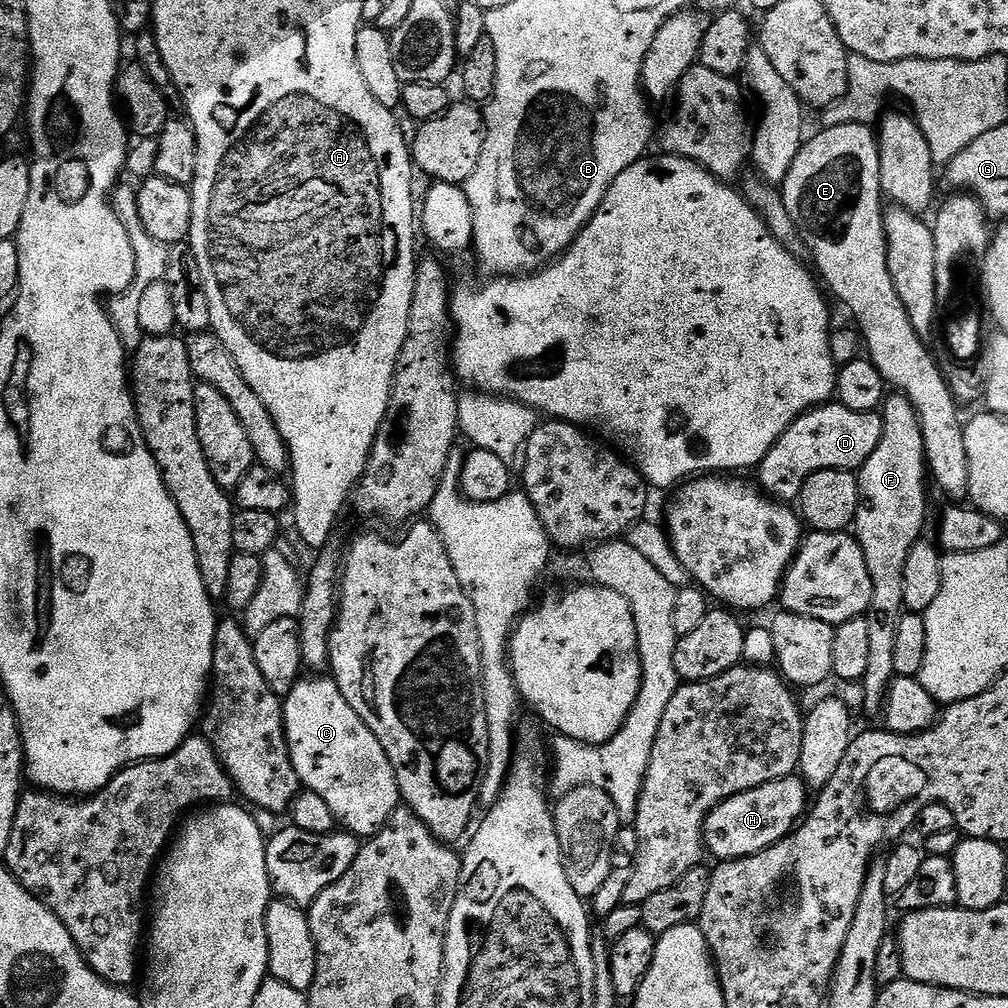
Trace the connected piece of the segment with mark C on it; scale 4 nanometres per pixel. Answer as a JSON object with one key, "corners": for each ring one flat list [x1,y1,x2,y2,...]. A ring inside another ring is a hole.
{"corners":[[302,678,296,683,294,690,290,690,290,694,283,697,282,703,284,706,284,737,288,739,290,758,294,762,294,770,298,774,301,785,307,791,318,794,318,798,323,798,326,801,326,806,330,806,337,825,341,829,351,832,353,836,357,838,371,838,376,833,382,831,388,819,394,814,394,810,401,807,402,804,400,787,394,774,394,766,390,766,390,758,386,758,386,750,382,750,382,742,378,742,378,738,374,738,374,734,366,726,366,722,362,722,362,718,358,718,358,714,354,714,350,702,346,702,346,698,342,698,342,694,338,690,335,680,331,678,325,678,325,680,308,680,308,678]]}

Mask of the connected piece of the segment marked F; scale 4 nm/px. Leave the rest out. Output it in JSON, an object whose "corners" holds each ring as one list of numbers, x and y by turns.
{"corners":[[892,394,882,405,882,415,884,418,882,442,878,444,878,450,870,454,870,458,858,472,860,499,863,503,857,508,854,521,854,535,856,541,862,546,862,554,866,558,866,566,870,570,872,579,872,597,866,613,866,619,870,622,870,662,862,681,864,708,868,712,876,713,883,709,888,698,888,687,897,677,894,670,894,638,898,622,906,612,902,594,906,558,910,558,912,547,921,543,923,536,920,535,923,534,924,523,928,520,928,484,930,488,928,454,924,445,920,419,914,406,905,396]]}

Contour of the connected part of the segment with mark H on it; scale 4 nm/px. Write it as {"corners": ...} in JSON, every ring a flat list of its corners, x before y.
{"corners":[[793,774,784,776,774,782,766,782,754,790,746,790,742,794,734,794,730,798,726,798,704,820,705,849,711,855,713,852,717,856,715,858,717,861,723,862,725,860,746,858,772,848,801,823,802,817,810,804,810,796,808,800,808,795,810,795,808,785,804,783,799,775]]}

